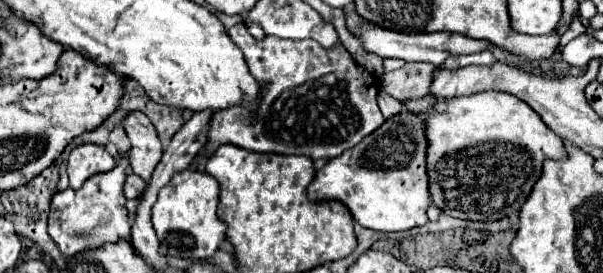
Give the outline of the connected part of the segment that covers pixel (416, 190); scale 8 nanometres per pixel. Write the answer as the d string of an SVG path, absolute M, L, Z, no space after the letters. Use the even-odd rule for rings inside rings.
M402 111L390 119L386 119L374 133L370 133L362 143L344 151L338 159L330 159L326 167L322 167L314 181L308 187L310 199L338 199L346 203L352 211L352 217L366 229L374 231L406 231L428 223L426 211L432 205L430 183L426 173L426 153L428 153L428 139L426 139L426 115Z

